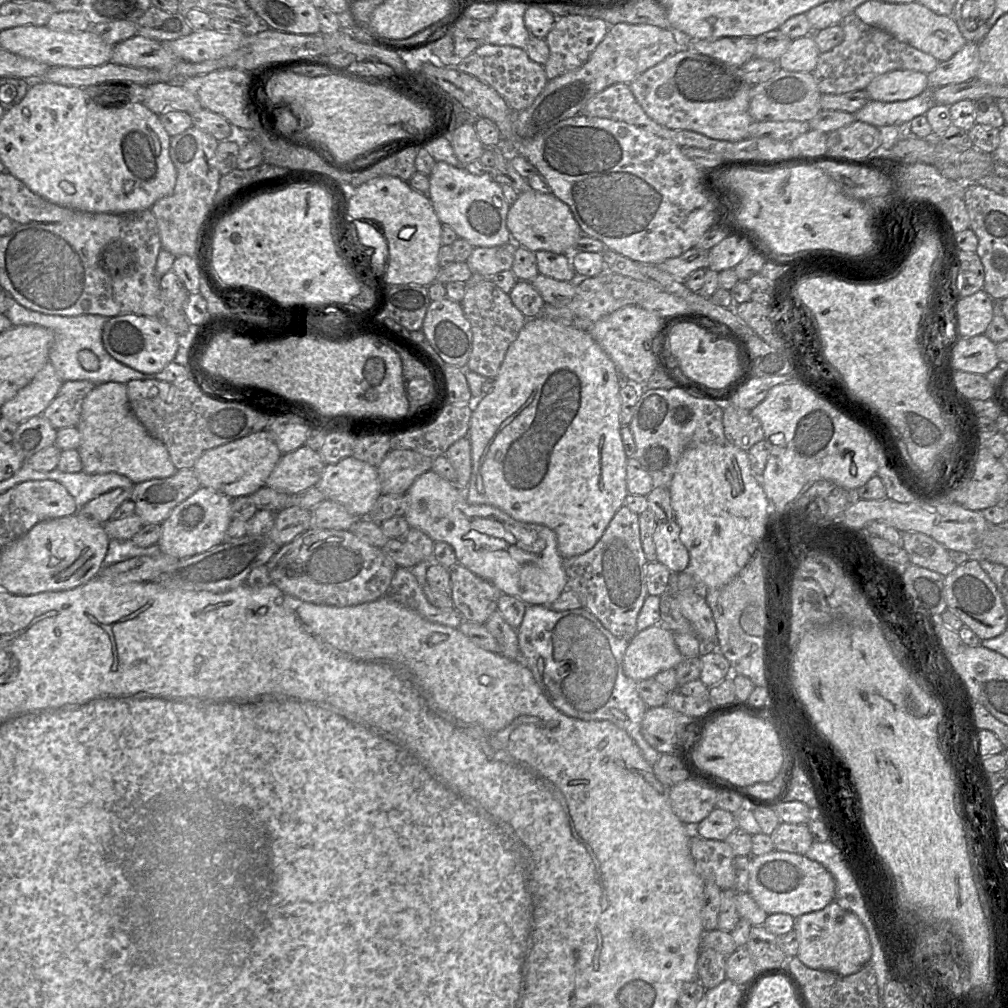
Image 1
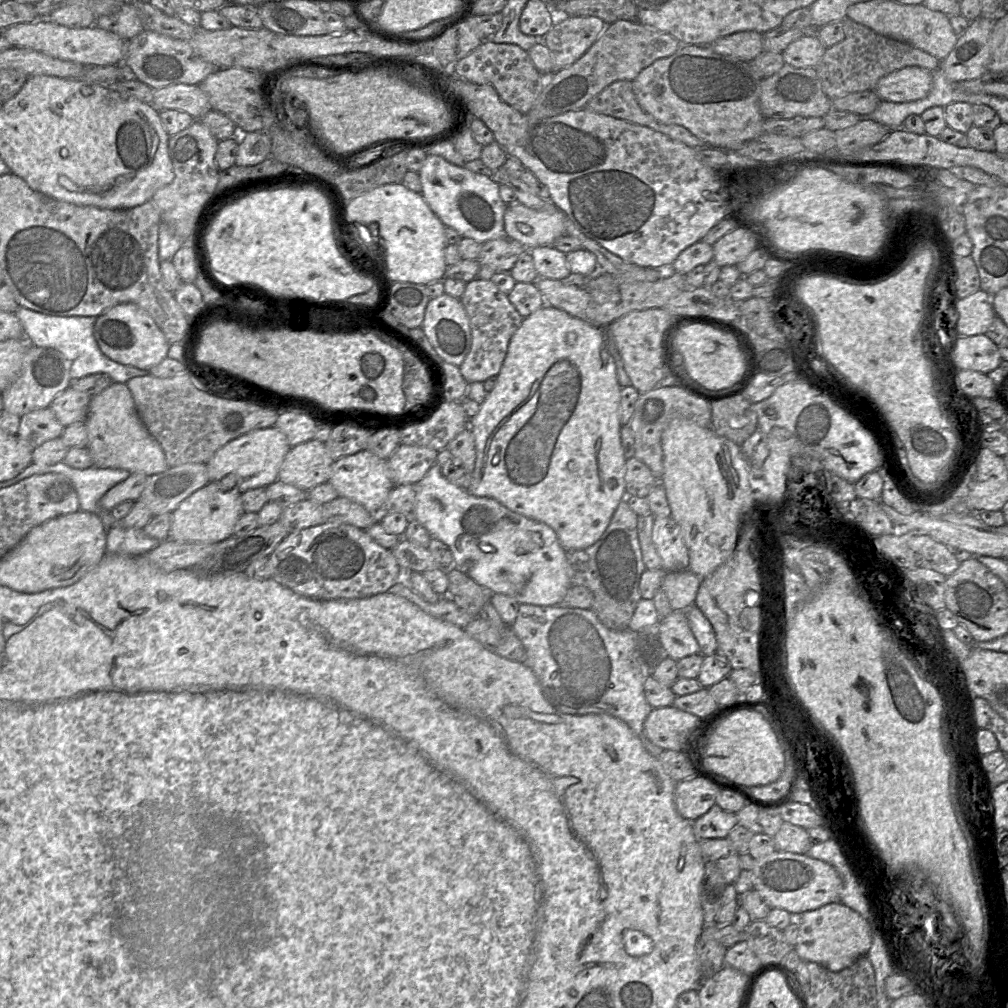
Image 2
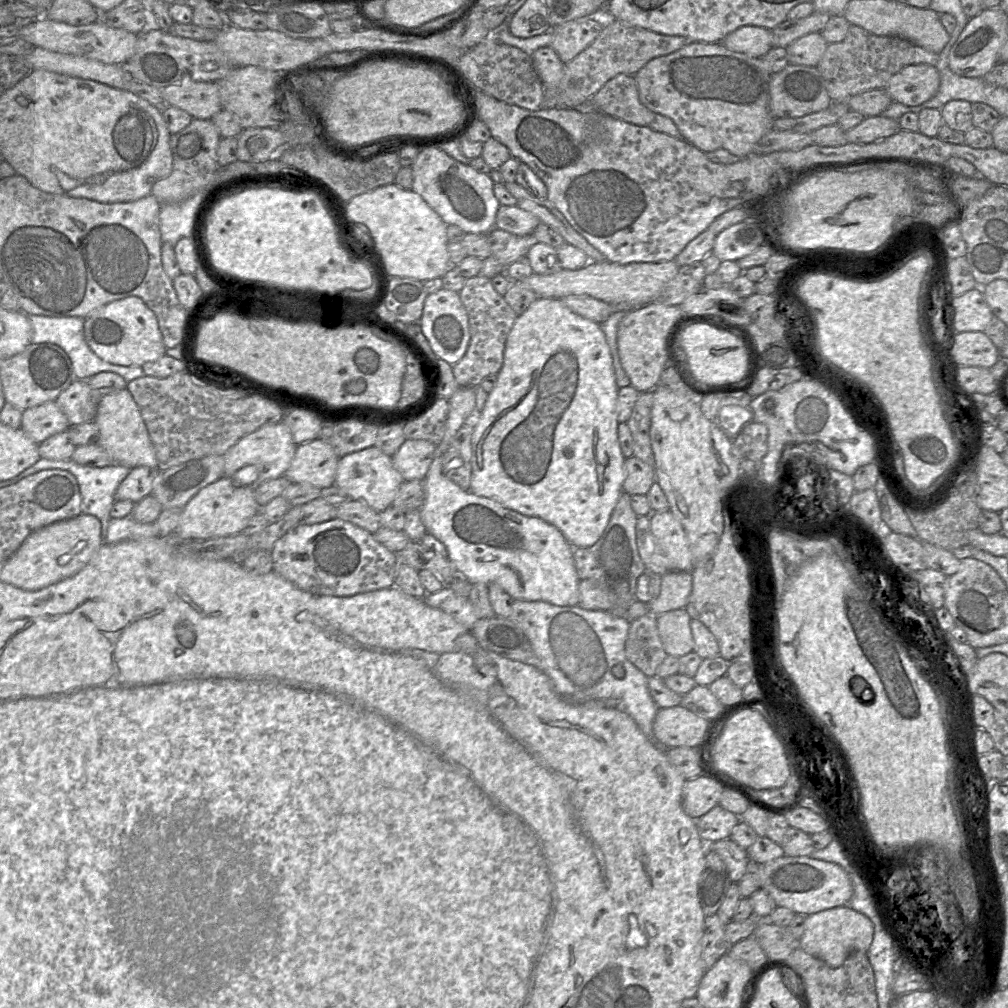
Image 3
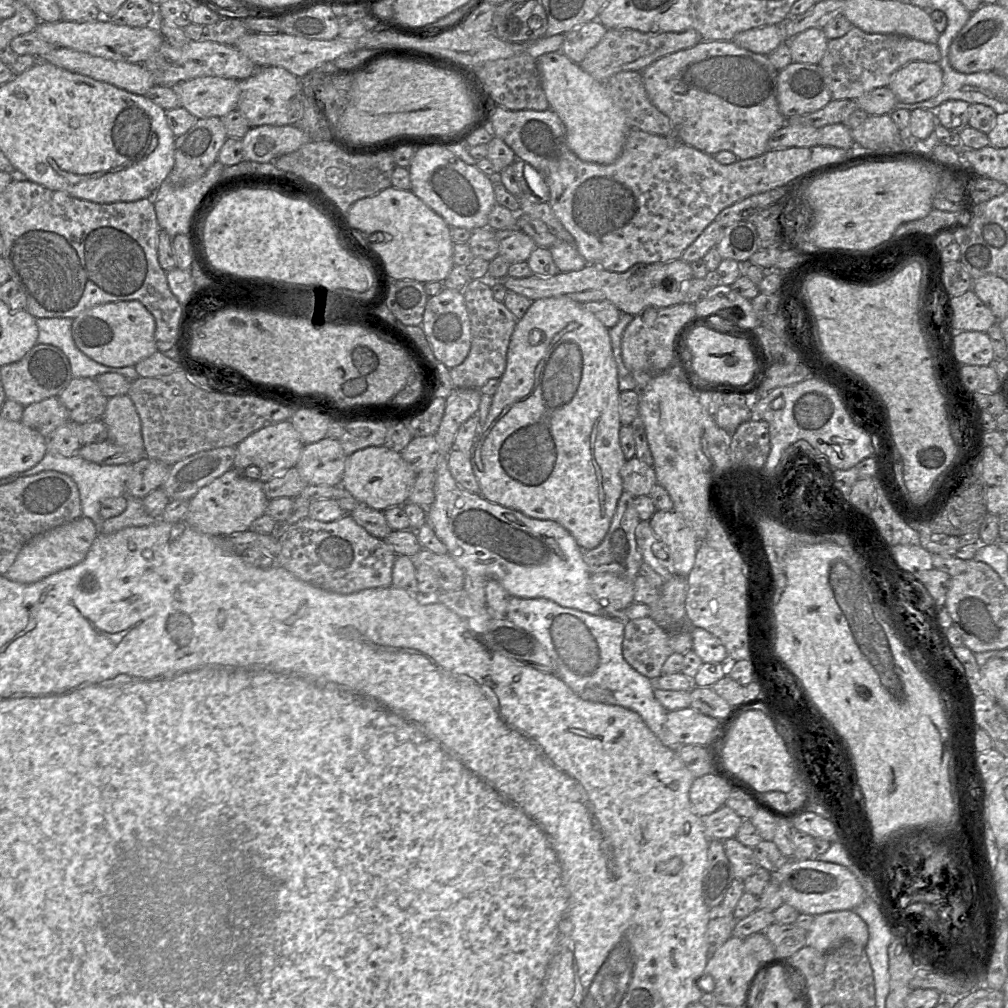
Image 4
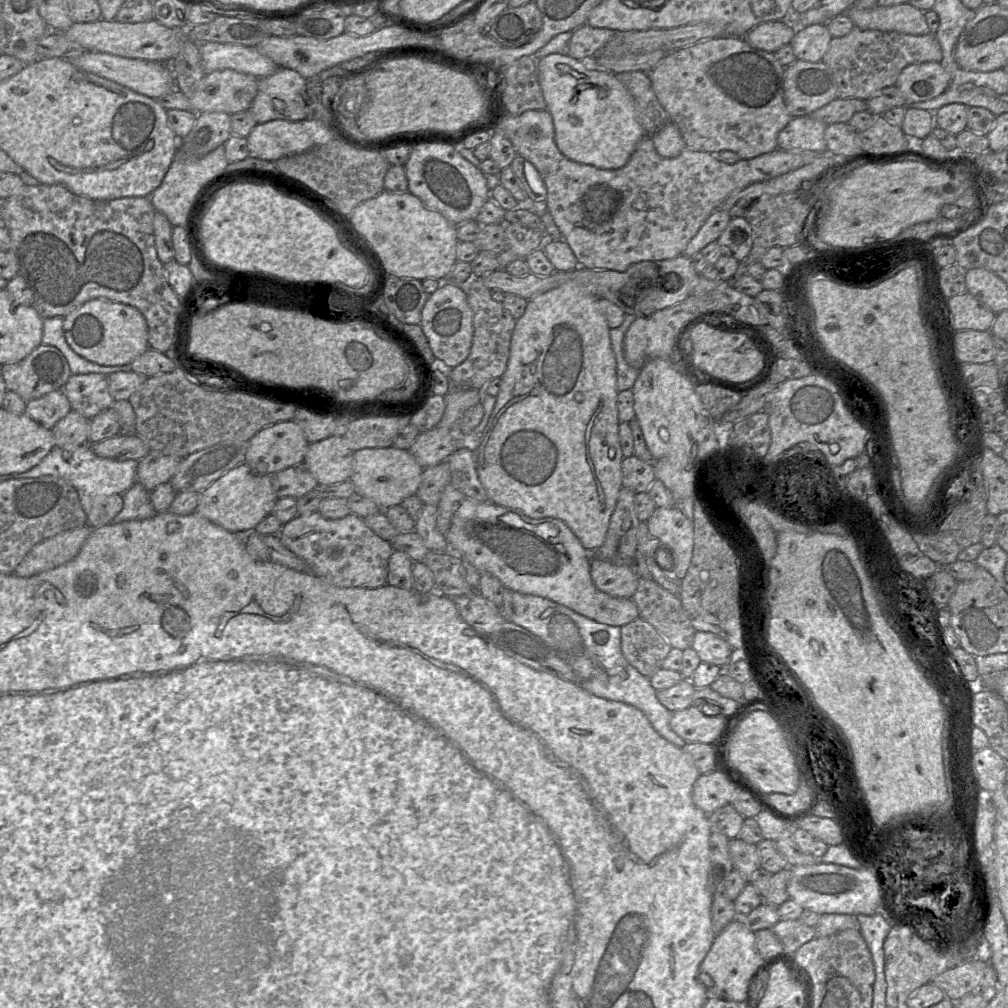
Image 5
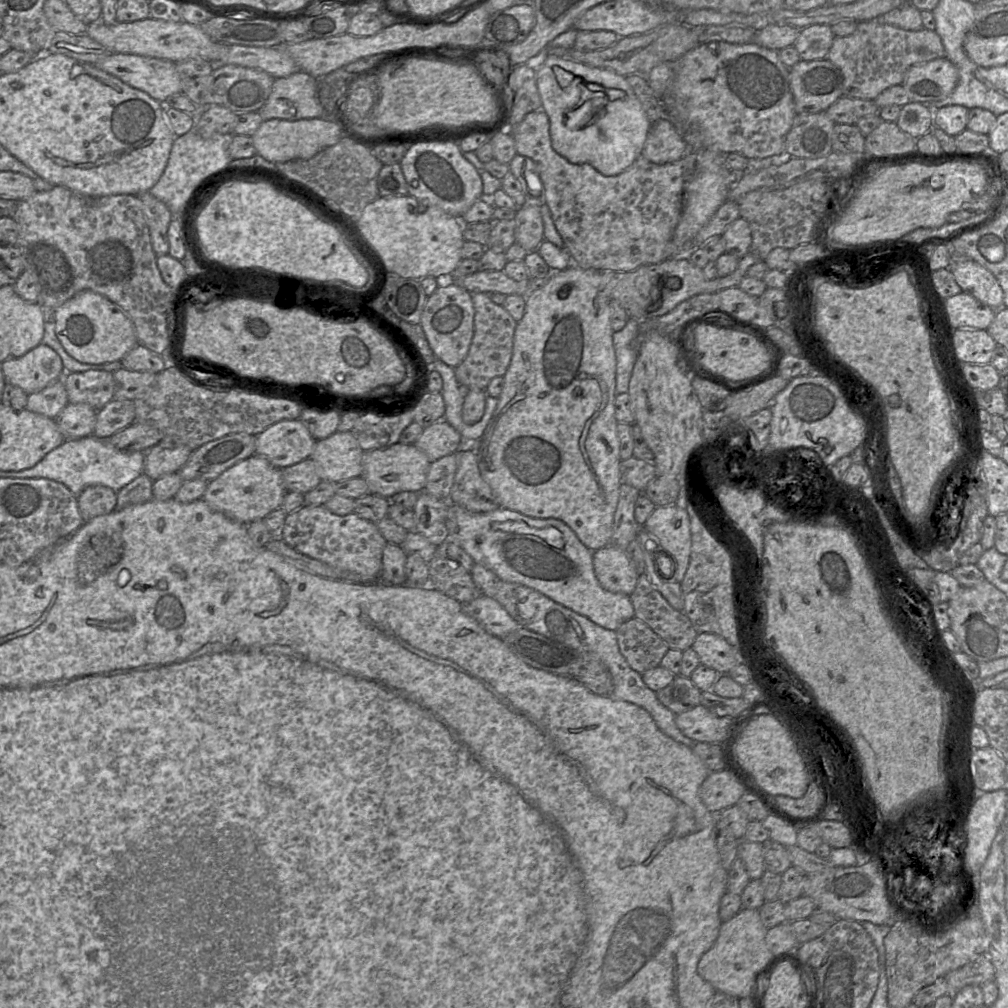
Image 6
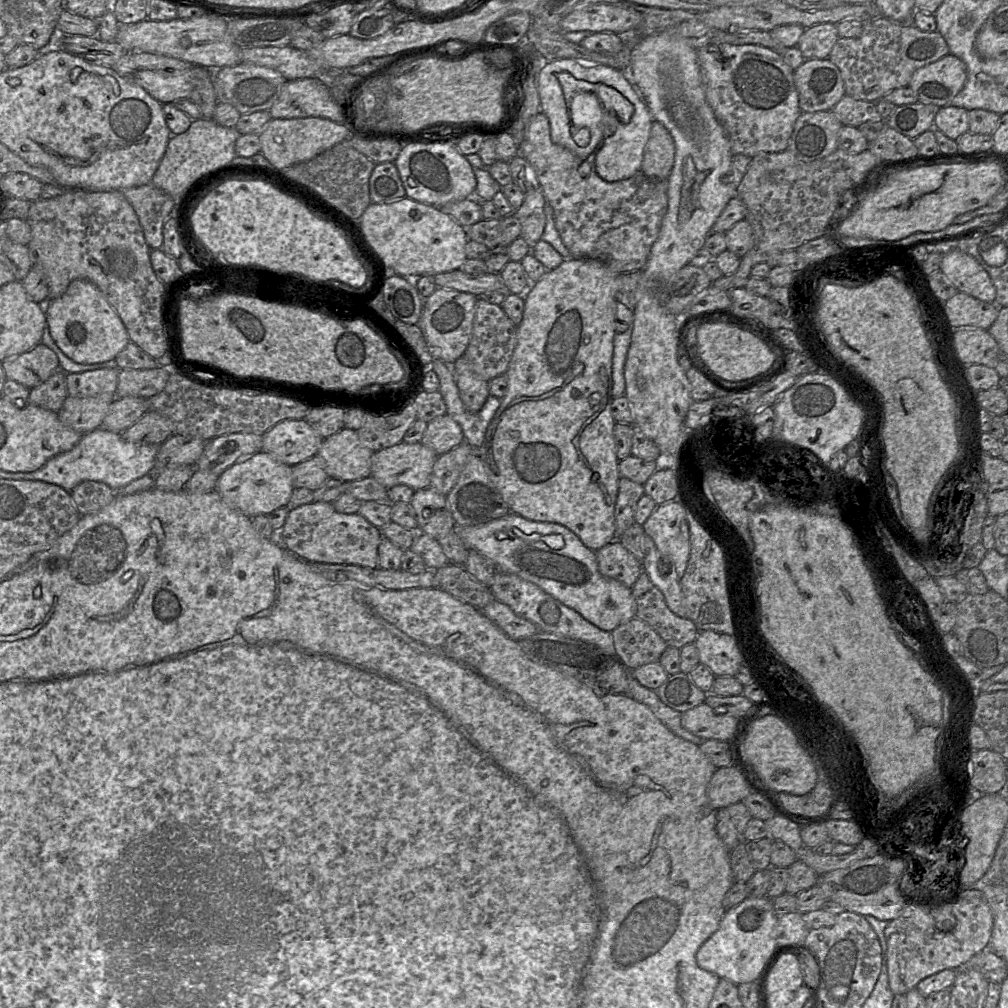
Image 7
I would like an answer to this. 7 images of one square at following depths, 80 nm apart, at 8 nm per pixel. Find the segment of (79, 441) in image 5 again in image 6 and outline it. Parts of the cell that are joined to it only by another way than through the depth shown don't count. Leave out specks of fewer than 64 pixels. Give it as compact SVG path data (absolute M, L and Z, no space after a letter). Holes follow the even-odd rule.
M68 403L55 418L66 439L93 435L98 410L85 403Z

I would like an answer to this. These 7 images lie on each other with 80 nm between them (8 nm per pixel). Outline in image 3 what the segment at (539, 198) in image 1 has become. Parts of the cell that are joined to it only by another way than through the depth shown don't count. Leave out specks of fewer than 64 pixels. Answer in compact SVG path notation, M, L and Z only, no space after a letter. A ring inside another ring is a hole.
M500 205L496 213L494 228L502 229L517 236L531 236L540 222L538 217L517 205Z

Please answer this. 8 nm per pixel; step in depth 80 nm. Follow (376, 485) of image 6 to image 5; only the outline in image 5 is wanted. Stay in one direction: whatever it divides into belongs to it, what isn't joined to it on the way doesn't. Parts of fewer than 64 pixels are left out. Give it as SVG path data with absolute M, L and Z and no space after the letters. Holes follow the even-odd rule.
M395 447L364 448L354 452L353 474L349 481L354 485L355 493L371 499L382 510L386 510L416 494L423 470L408 450Z

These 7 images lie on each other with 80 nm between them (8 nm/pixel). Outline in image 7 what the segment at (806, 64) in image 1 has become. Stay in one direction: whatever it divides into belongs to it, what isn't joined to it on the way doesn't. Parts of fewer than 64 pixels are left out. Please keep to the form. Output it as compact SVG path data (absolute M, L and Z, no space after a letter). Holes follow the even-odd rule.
M821 23L808 27L800 37L796 47L804 59L825 59L838 40L838 30L834 23Z

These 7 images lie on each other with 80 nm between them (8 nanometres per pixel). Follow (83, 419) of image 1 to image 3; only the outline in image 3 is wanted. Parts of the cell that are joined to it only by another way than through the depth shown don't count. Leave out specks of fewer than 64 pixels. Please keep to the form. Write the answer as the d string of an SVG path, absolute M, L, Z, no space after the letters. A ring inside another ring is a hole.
M127 388L105 395L100 399L94 422L99 429L100 445L111 457L113 464L135 468L158 468L153 443L140 410Z

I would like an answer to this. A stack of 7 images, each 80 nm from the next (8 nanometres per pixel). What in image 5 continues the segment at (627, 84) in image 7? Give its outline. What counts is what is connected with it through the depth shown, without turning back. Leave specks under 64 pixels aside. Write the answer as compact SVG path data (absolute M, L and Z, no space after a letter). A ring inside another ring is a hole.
M553 53L537 61L538 80L546 110L553 118L554 140L568 159L614 170L623 167L646 135L635 116L630 92L615 74L567 53Z

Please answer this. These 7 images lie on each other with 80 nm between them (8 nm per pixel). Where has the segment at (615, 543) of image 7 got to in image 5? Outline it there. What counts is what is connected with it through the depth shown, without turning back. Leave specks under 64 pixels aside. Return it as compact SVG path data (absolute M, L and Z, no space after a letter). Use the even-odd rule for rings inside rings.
M592 556L590 574L594 585L611 596L631 598L639 577L627 563L613 563Z

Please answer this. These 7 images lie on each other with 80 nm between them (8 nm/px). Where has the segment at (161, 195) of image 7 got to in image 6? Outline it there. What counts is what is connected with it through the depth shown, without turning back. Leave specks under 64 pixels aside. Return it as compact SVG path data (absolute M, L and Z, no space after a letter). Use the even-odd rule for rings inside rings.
M149 191L135 195L142 203L142 211L149 228L153 251L157 256L167 255L169 242L168 226L172 214L165 203L154 197Z

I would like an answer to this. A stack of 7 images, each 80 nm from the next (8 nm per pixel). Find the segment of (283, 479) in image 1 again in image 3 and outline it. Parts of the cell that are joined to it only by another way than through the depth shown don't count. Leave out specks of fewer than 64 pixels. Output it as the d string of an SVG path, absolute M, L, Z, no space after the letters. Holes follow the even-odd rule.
M314 439L297 445L284 476L291 483L308 483L320 489L335 484L339 457L327 440Z

